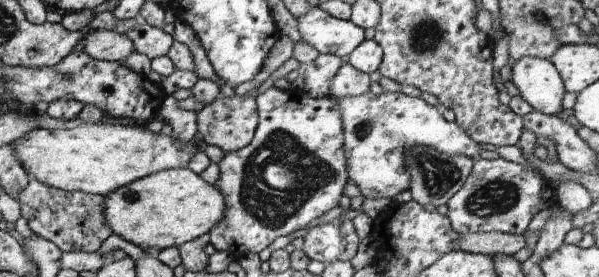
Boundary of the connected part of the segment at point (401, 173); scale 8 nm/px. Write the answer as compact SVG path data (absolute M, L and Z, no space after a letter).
M366 91L358 96L334 98L343 122L343 147L349 182L356 184L365 198L390 198L409 190L411 178L405 153L414 147L428 147L447 155L464 155L475 160L483 151L454 121L445 120L440 108L421 97L402 92L378 94Z

